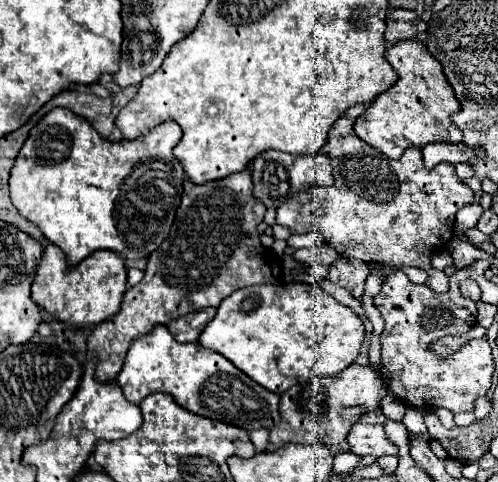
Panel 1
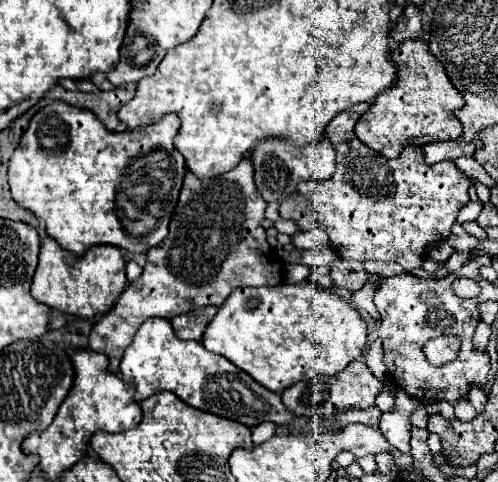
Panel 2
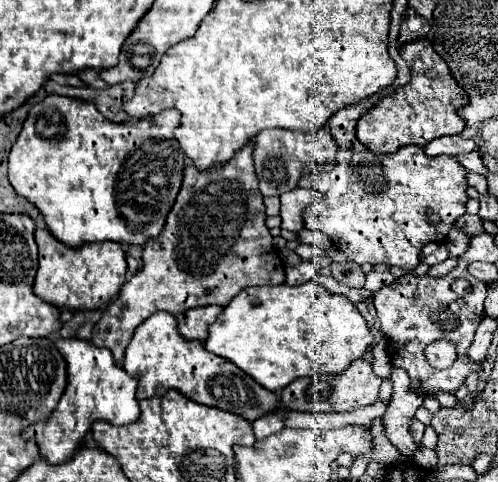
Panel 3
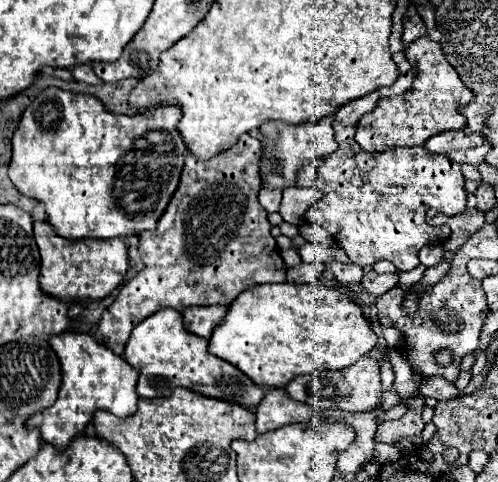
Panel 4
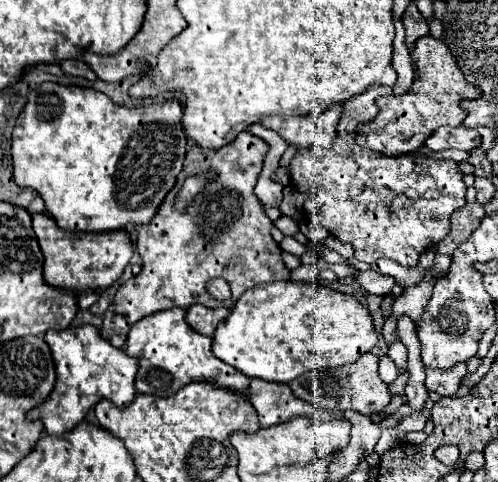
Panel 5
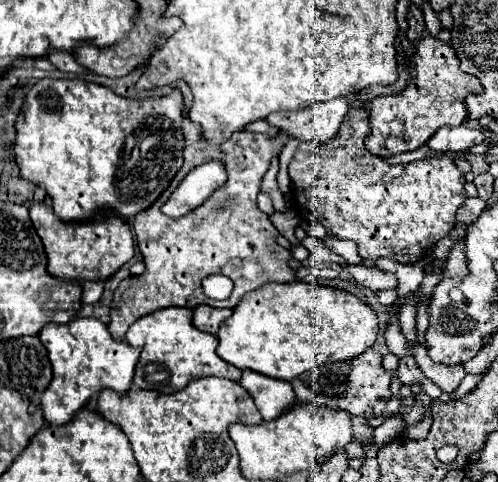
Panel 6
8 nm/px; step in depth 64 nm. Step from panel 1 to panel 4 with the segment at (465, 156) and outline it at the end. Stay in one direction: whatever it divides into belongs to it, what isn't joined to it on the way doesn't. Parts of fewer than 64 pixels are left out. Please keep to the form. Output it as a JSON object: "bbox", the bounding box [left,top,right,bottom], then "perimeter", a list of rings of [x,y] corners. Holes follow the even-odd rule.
{"bbox":[424,130,482,154],"perimeter":[[[446,130],[446,132],[440,132],[438,136],[432,136],[424,146],[426,150],[434,154],[452,152],[452,150],[468,150],[474,146],[482,146],[482,136],[480,134],[468,136],[464,130]]]}

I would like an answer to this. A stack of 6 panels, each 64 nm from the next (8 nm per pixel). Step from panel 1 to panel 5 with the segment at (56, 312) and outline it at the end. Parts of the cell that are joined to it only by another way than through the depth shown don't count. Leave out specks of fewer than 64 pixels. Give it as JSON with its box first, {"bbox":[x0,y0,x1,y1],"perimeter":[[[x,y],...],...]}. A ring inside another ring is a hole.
{"bbox":[32,214,134,290],"perimeter":[[[32,214],[32,226],[40,248],[44,252],[44,278],[48,284],[74,290],[106,290],[124,272],[134,248],[126,230],[112,232],[66,232],[58,228],[56,220],[46,214]]]}

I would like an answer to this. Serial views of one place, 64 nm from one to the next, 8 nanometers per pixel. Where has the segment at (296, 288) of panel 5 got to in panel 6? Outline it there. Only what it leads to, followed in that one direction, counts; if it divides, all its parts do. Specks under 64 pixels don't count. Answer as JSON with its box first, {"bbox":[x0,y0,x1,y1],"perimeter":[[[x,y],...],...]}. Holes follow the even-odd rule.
{"bbox":[218,280,378,382],"perimeter":[[[304,280],[288,282],[288,284],[270,282],[244,296],[240,304],[234,308],[232,316],[224,320],[224,324],[218,330],[218,340],[220,340],[218,356],[240,370],[248,368],[264,376],[290,382],[296,376],[320,364],[348,360],[362,354],[366,348],[370,348],[376,342],[376,336],[378,336],[376,312],[368,304],[358,300],[354,294],[340,288],[320,286]]]}

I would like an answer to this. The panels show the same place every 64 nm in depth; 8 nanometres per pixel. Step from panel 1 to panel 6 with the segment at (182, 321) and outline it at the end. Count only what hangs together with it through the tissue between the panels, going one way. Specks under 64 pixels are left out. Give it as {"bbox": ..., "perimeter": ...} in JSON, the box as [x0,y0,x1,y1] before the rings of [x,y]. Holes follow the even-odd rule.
{"bbox":[194,306,232,334],"perimeter":[[[198,306],[194,310],[194,326],[202,332],[210,332],[210,334],[216,334],[220,324],[232,314],[232,310],[228,308],[214,308],[214,306]]]}

